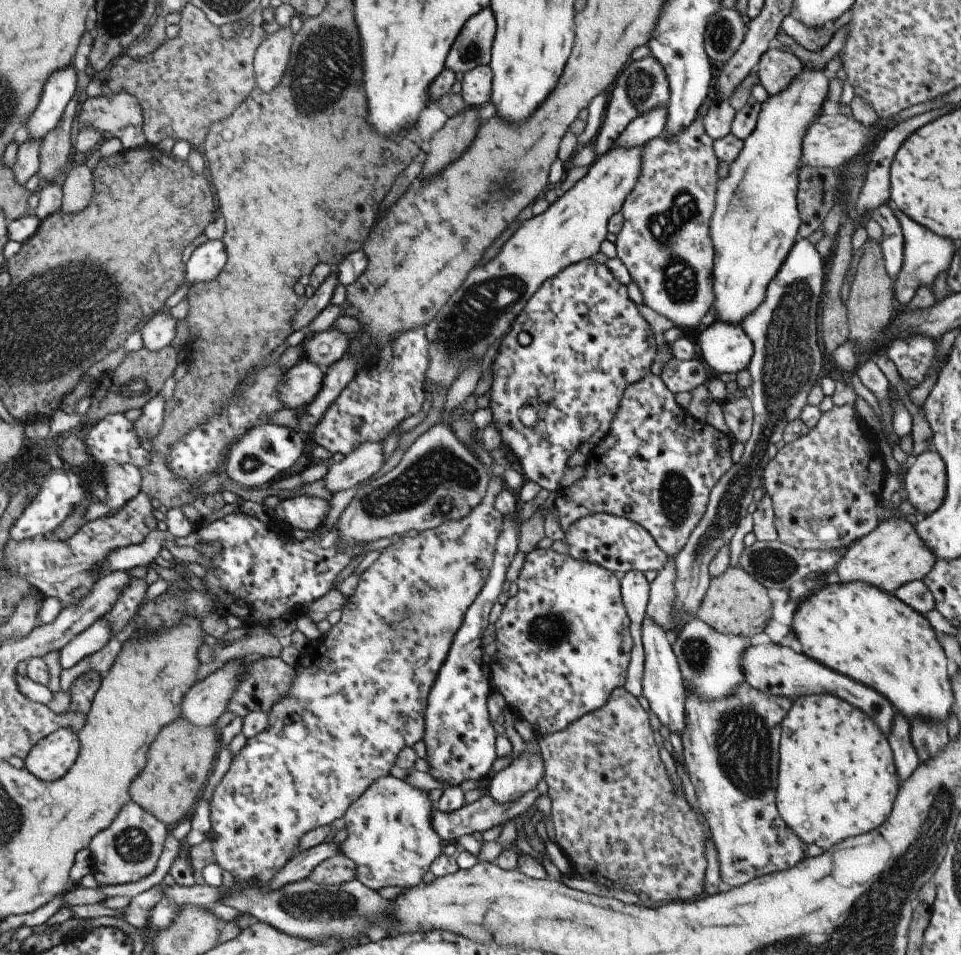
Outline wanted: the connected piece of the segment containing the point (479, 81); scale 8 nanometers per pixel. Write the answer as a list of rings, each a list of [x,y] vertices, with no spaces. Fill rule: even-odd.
[[[474,66],[463,73],[460,82],[460,95],[467,106],[479,108],[489,100],[491,72],[489,66]]]

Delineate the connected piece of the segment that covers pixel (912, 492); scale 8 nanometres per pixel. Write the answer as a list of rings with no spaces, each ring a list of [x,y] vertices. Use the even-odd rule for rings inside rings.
[[[935,450],[918,454],[903,475],[910,504],[921,514],[935,512],[945,498],[945,464]]]

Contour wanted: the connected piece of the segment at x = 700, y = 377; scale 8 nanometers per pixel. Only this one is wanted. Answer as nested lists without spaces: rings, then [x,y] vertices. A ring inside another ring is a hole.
[[[672,356],[664,362],[659,378],[673,394],[691,392],[697,386],[705,384],[706,376],[703,367],[697,358],[681,362]]]

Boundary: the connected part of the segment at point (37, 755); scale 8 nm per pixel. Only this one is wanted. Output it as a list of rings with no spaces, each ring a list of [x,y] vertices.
[[[59,727],[55,732],[38,740],[23,758],[25,770],[43,782],[53,782],[61,778],[67,768],[75,762],[79,750],[77,736]]]

